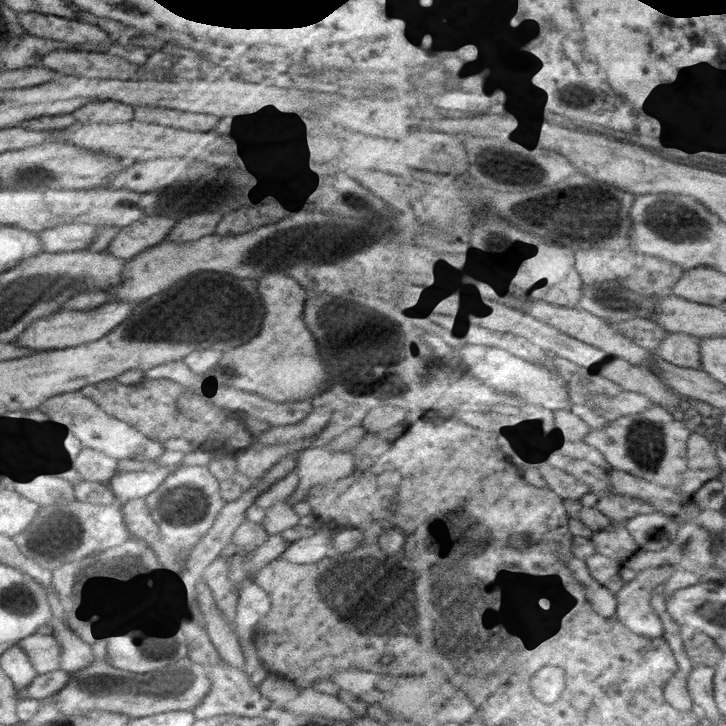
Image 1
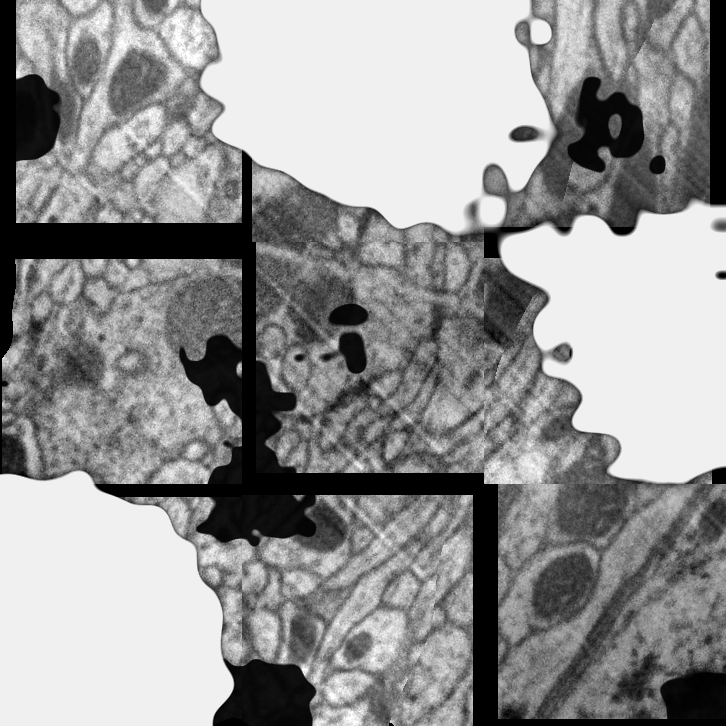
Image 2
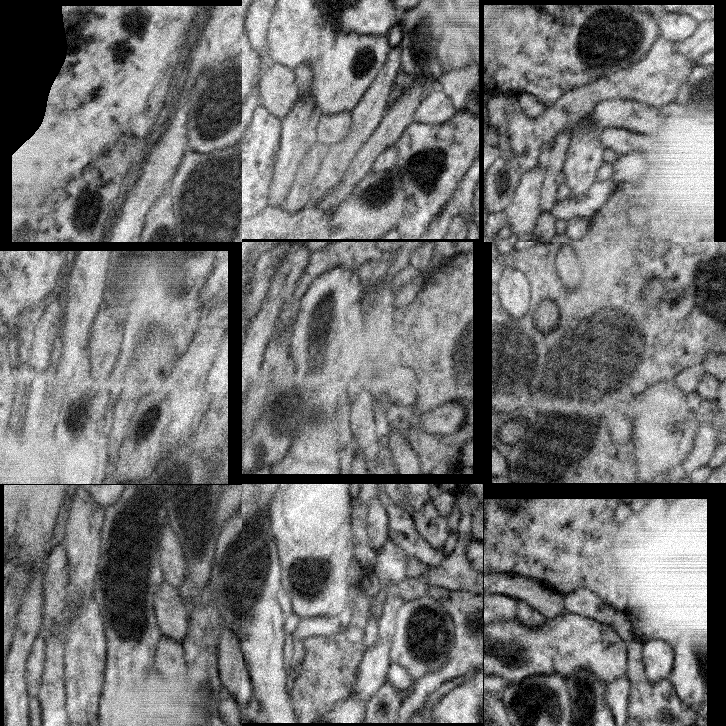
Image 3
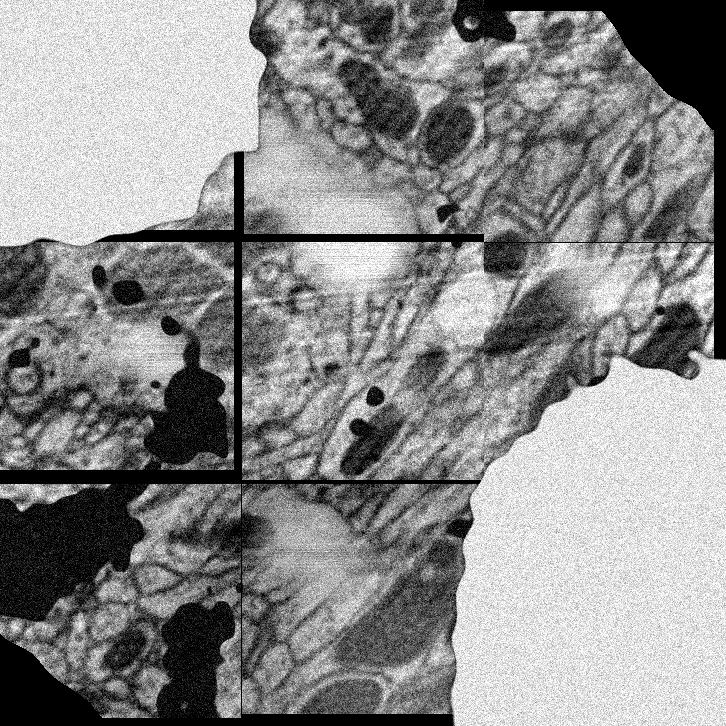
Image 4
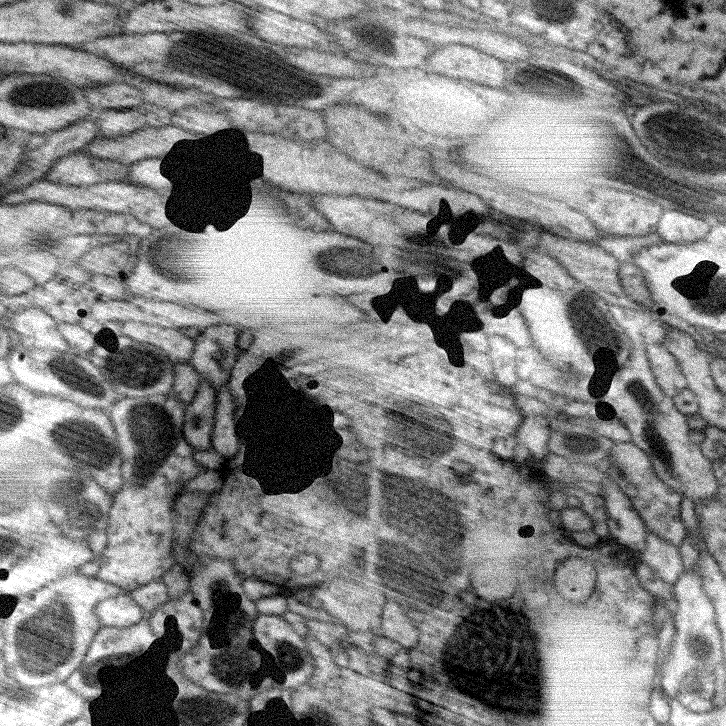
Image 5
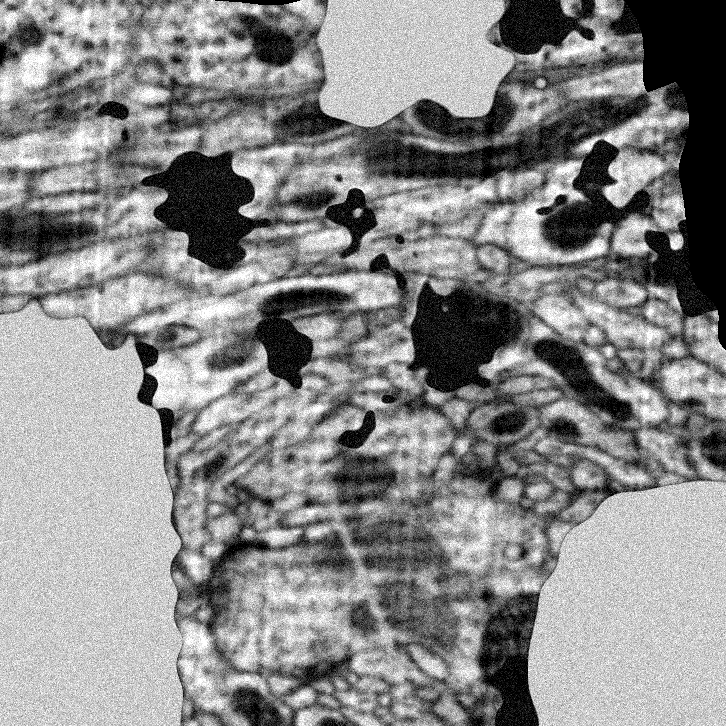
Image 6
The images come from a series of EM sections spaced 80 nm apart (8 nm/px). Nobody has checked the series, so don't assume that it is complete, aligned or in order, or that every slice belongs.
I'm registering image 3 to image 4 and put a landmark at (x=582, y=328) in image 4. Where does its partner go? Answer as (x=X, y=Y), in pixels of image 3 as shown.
(x=210, y=562)

